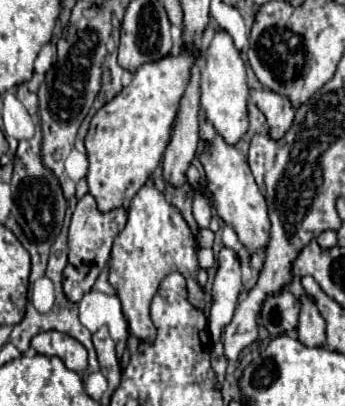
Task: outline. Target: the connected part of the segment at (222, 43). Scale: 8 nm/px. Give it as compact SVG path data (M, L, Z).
M220 29L214 39L210 41L206 55L204 55L204 69L202 69L202 81L200 81L200 105L206 111L206 117L212 121L216 133L220 133L228 143L236 143L248 129L248 95L250 88L247 83L246 67L240 59L238 49L234 47L232 37Z

